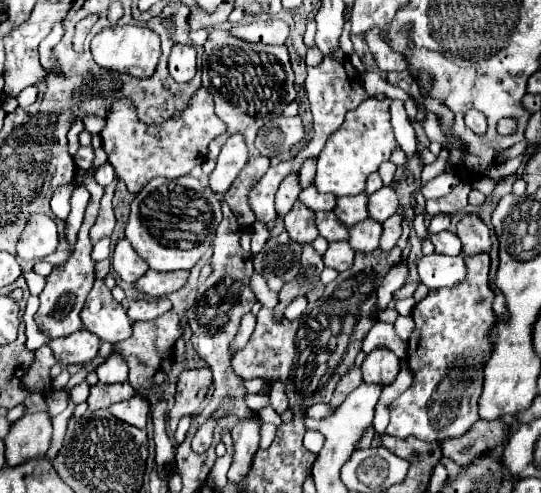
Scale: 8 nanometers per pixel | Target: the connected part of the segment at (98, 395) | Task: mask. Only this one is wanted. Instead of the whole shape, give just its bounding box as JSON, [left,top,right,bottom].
[87,382,137,410]

